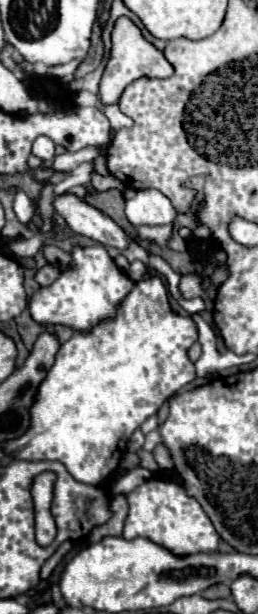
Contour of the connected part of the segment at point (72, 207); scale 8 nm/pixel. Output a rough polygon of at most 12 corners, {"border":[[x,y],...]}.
{"border":[[74,193],[52,207],[74,233],[126,249],[128,235]]}

